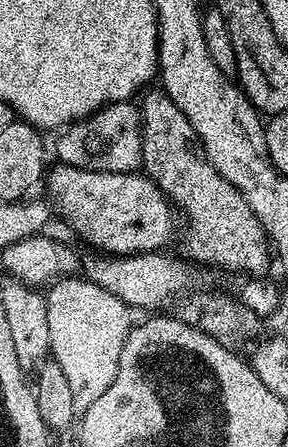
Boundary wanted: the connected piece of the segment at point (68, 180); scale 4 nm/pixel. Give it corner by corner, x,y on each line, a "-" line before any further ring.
55,162
53,166
45,172
44,175
44,188
46,187
45,194
48,196
49,202
52,204
53,210
58,211
62,214
62,219
83,239
84,242
90,246
90,249
93,249
98,253
105,253
107,255
147,255
149,251
161,252
162,247
170,238
175,238
176,227
174,231
174,219
176,223
176,211
172,206
169,199
167,199
165,193
159,189
159,187
151,181
145,173
139,173
138,171
125,171
124,173
108,173
107,171
89,171
88,169
80,169
79,167
73,167
67,163

